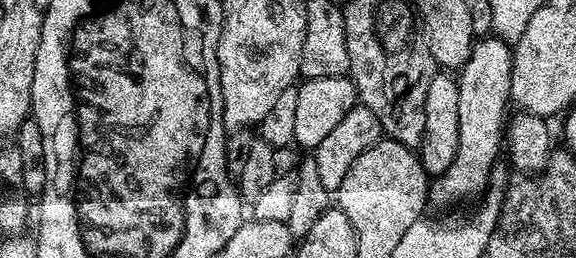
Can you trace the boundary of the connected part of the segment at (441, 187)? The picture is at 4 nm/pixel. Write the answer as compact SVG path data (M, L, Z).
M487 36L485 38L477 39L474 43L474 47L470 50L470 58L465 64L460 67L457 71L456 77L458 79L458 91L460 92L459 97L459 119L460 119L460 144L456 148L456 157L452 160L451 167L448 168L448 172L437 175L429 183L428 186L428 202L431 207L435 206L436 209L442 210L445 206L458 206L461 202L466 202L469 198L477 199L479 195L485 191L486 187L490 184L490 173L493 172L495 166L499 165L500 158L498 158L498 153L503 153L504 150L504 127L508 122L508 113L506 114L506 102L508 106L508 101L510 97L510 81L512 80L512 68L514 67L514 52L511 43L506 43L502 38L494 38L495 36Z

